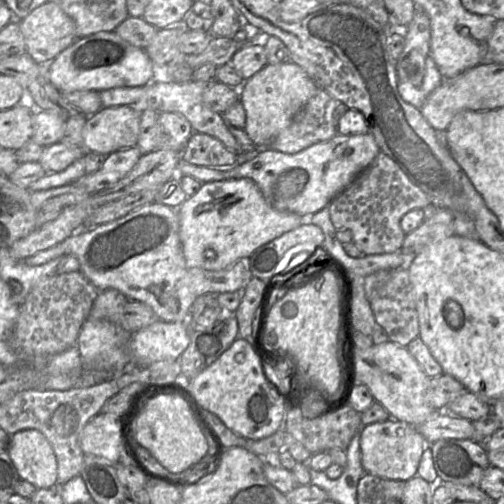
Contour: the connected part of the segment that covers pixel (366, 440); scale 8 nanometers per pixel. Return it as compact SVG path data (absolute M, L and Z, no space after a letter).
M389 418L362 427L360 431L361 464L367 474L383 479L408 481L417 475L418 465L427 445L417 427Z

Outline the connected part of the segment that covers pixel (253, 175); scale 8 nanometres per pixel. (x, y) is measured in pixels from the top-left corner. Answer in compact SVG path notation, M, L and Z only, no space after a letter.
M370 131L354 135L337 133L333 138L315 143L295 154L286 154L267 147L259 150L252 160L236 163L234 166L197 166L181 159L177 175L191 176L202 183L248 178L256 183L273 208L311 217L329 206L339 193L350 186L379 152L380 148Z

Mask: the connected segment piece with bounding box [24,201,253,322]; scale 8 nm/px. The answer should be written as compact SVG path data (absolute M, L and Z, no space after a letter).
M156 201L91 230L77 231L64 241L25 258L24 262L30 266L36 266L63 255L76 257L79 262L79 271L99 291L115 289L124 294L128 300L148 305L158 319L165 322L187 322L190 308L198 296L234 292L243 289L247 281L253 277L250 273L249 258L241 258L228 268L220 271L188 267L179 239L178 210Z

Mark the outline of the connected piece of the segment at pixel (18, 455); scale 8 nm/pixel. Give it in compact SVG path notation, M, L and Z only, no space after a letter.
M28 429L11 435L7 451L20 479L30 482L37 489L50 488L57 485L57 459L51 444L40 431Z

